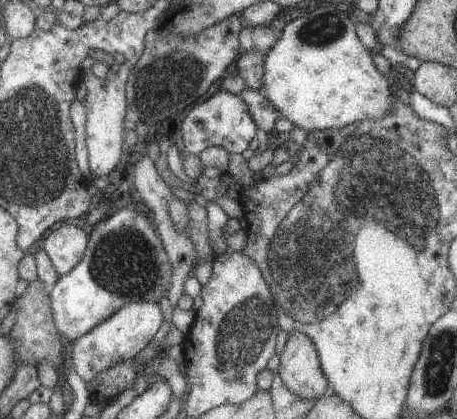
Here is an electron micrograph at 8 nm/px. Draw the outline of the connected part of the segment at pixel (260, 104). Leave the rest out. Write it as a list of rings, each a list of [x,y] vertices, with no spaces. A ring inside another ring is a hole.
[[[244,88],[240,91],[238,97],[242,99],[242,103],[246,107],[249,107],[250,115],[252,115],[258,129],[262,129],[266,133],[274,133],[274,125],[281,115],[272,107],[272,103],[268,103],[263,92]]]

